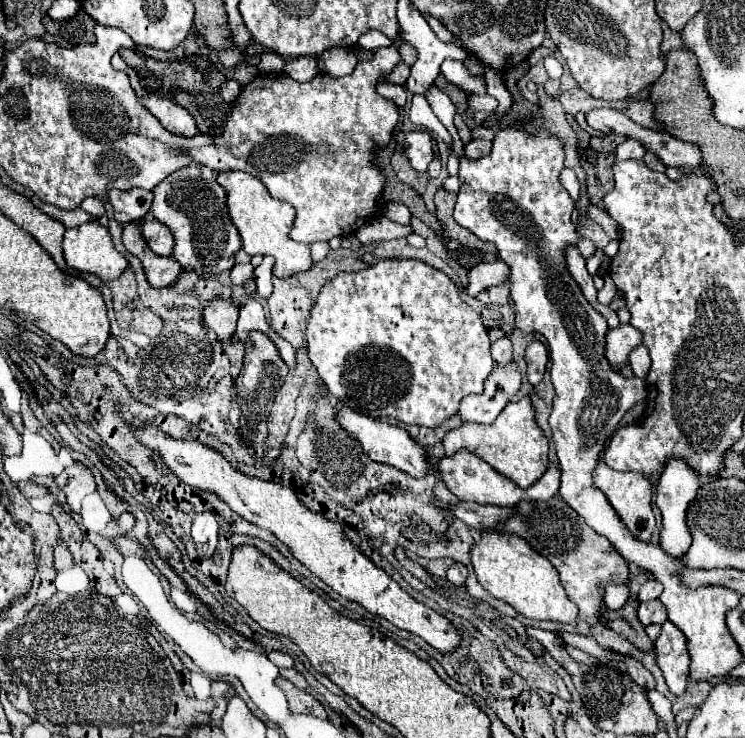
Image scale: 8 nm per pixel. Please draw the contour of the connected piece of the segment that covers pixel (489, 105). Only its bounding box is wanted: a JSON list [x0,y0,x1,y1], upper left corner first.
[468,95,496,115]

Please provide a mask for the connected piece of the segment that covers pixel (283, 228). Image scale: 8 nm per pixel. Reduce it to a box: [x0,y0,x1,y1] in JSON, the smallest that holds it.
[216,171,312,277]

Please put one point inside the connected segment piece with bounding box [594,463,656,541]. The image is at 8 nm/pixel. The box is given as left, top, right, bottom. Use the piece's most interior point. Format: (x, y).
(630, 494)

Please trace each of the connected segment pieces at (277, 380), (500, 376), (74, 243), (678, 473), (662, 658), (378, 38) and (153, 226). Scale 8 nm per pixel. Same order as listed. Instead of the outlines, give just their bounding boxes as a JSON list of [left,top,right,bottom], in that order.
[[236,331,288,457],[458,361,522,423],[62,221,128,281],[656,459,700,559],[654,621,690,697],[358,31,392,51],[142,217,174,257]]

